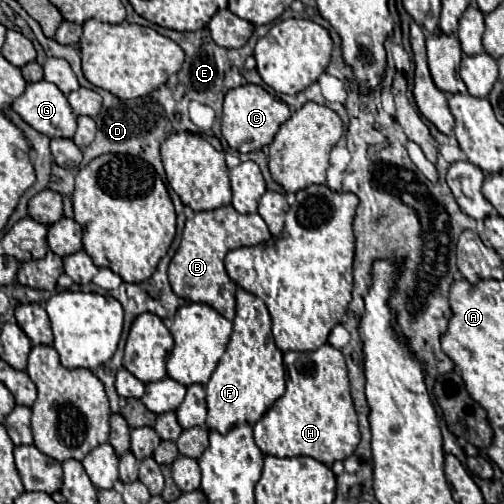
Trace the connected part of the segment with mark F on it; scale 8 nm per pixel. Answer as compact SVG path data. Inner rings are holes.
M237 289L237 315L233 319L233 333L223 353L217 369L213 371L209 383L205 385L207 391L207 429L217 433L227 433L233 425L249 423L255 425L285 393L285 365L283 353L277 349L273 335L271 335L271 317L265 303L243 291Z

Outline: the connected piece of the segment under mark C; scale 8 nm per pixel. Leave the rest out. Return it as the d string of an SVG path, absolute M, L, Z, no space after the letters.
M241 85L237 89L231 89L225 95L223 103L223 117L221 117L221 133L229 147L239 153L253 153L267 145L271 145L275 133L279 127L291 117L291 111L287 103L277 99L275 95L267 93L259 85Z

